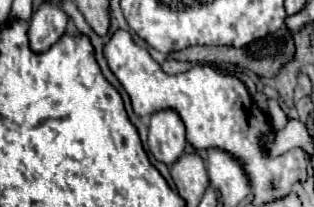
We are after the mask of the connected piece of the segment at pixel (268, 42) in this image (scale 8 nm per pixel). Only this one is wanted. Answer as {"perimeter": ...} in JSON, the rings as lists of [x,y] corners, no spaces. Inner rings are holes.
{"perimeter":[[[280,29],[252,45],[248,45],[248,49],[238,49],[238,47],[188,47],[184,51],[172,53],[170,57],[178,59],[178,61],[194,61],[194,63],[234,63],[240,67],[246,67],[254,73],[258,73],[260,77],[272,79],[280,73],[280,69],[294,59],[294,41],[292,41],[292,31],[290,29]]]}

